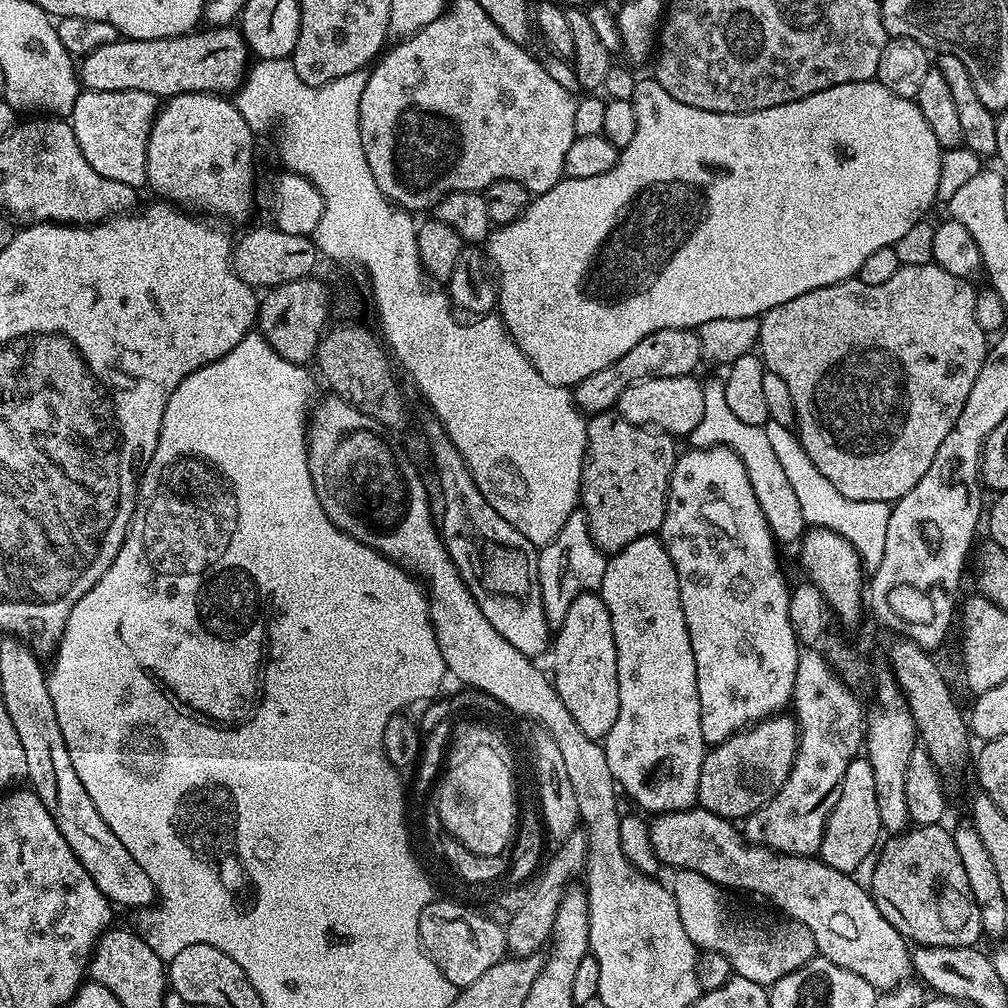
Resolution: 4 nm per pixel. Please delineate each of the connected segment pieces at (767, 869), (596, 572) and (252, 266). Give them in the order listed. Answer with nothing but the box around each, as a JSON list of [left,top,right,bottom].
[[648,806,913,990],[538,510,608,626],[232,226,318,290]]

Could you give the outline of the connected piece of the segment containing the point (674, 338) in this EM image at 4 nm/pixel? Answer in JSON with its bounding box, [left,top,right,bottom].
[574,328,702,414]

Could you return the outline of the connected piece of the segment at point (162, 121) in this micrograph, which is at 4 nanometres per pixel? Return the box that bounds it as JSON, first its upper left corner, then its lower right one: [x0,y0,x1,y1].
[146,92,254,220]

